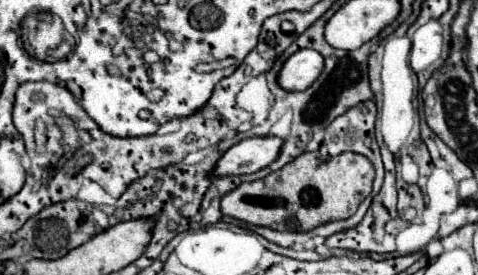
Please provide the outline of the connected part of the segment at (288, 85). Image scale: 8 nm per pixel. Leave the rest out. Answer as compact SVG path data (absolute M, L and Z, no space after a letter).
M300 49L296 51L282 67L278 83L286 91L302 91L320 77L324 69L324 57L314 49Z

